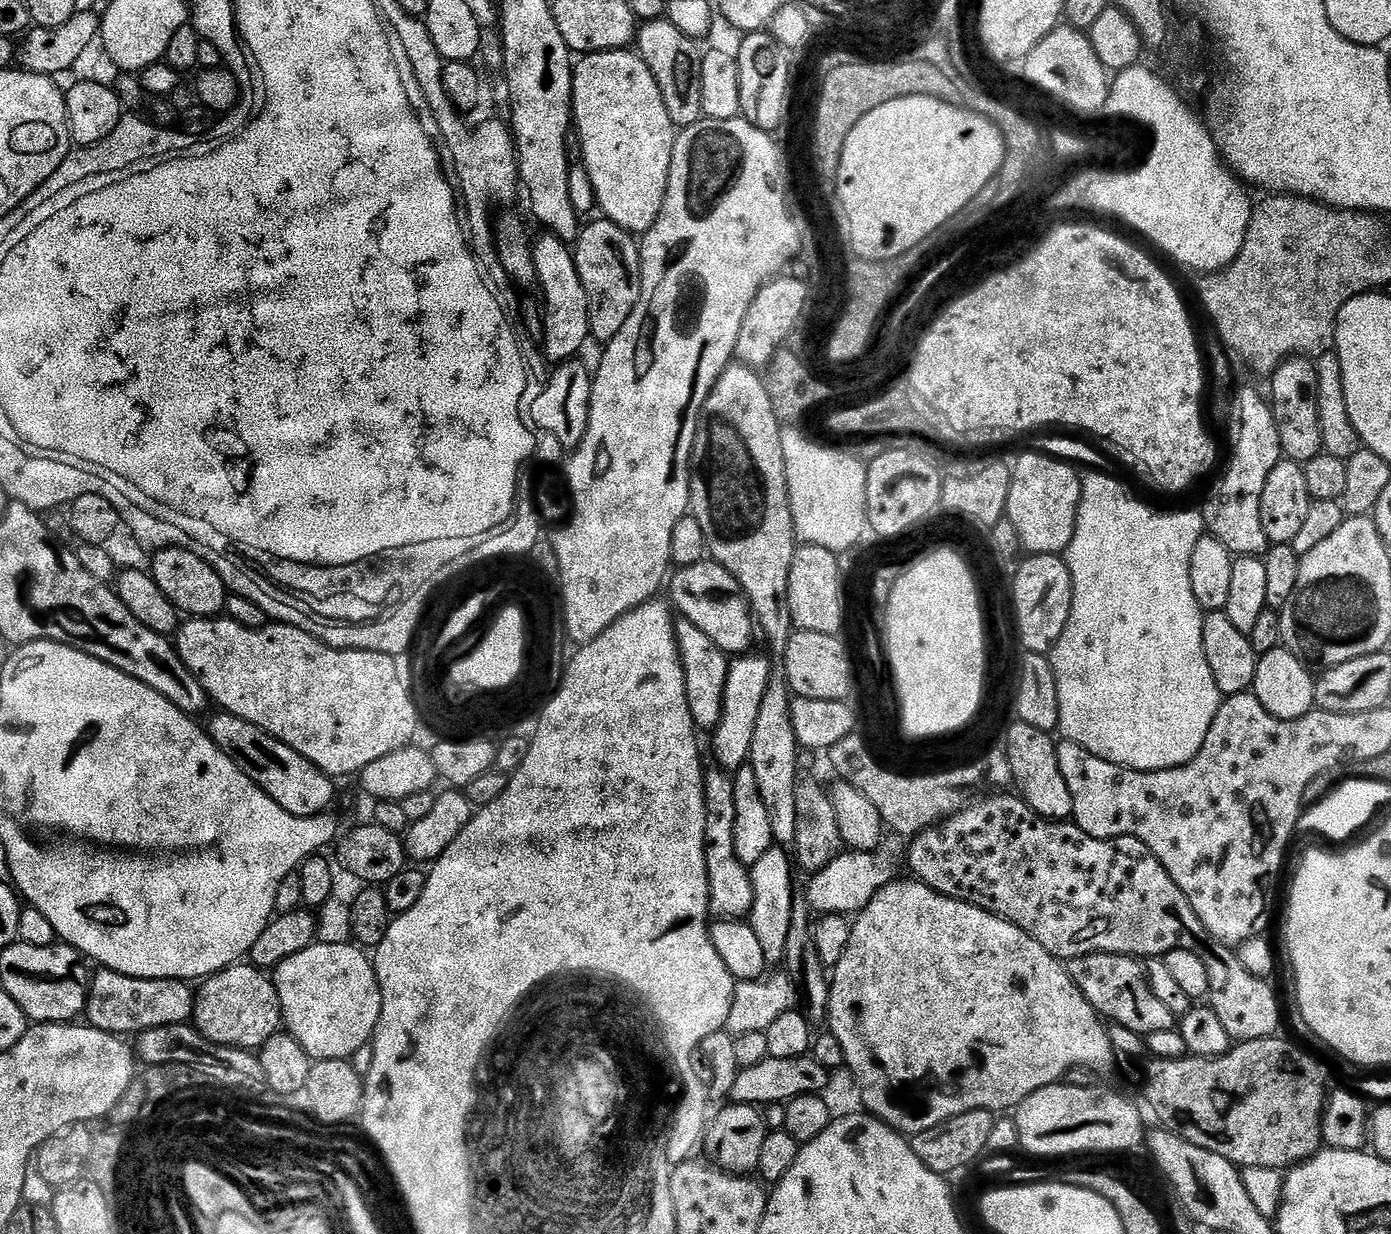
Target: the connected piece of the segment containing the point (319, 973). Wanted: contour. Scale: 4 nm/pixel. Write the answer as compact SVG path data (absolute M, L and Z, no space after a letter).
M313 942L308 949L302 950L301 953L294 954L293 957L286 958L274 969L274 983L276 993L280 999L280 1014L282 1024L286 1031L291 1034L296 1041L302 1046L302 1050L306 1050L306 1054L312 1057L313 1061L317 1060L351 1060L352 1055L358 1050L362 1050L362 1046L370 1043L373 1036L376 1034L378 1026L378 1018L382 1014L382 994L378 986L378 978L373 961L370 959L367 951L361 950L355 943L344 945L326 945L319 942Z

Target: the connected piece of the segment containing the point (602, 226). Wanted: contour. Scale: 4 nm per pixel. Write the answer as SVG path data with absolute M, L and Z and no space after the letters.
M613 220L585 223L574 243L576 269L588 295L588 330L599 342L613 340L640 301L640 246L637 237Z

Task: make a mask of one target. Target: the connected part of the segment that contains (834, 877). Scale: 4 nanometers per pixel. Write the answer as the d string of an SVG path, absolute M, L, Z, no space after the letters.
M884 850L874 852L841 851L830 866L811 877L806 895L813 913L824 916L847 916L859 914L876 897L880 889L897 879L896 860Z

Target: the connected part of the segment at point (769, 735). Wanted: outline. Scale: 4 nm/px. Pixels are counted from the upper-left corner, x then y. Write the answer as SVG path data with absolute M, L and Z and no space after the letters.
M773 667L772 680L766 686L766 698L762 698L762 707L754 729L754 743L750 745L748 755L748 764L754 770L754 778L758 778L758 794L762 794L762 802L766 802L766 814L770 814L772 839L780 846L795 845L798 834L796 782L801 775L802 749L794 734L793 699L794 693L788 686L783 667Z

